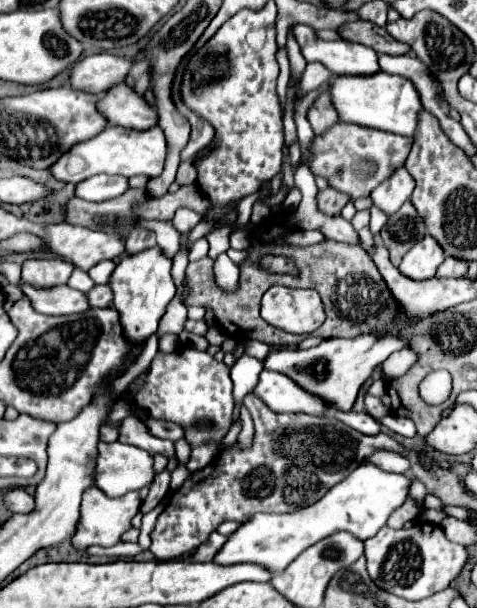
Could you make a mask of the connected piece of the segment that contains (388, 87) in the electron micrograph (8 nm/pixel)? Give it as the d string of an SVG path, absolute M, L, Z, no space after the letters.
M375 72L369 76L331 76L329 96L341 122L377 128L399 136L413 136L417 112L421 110L421 100L415 86L401 76L385 72Z

